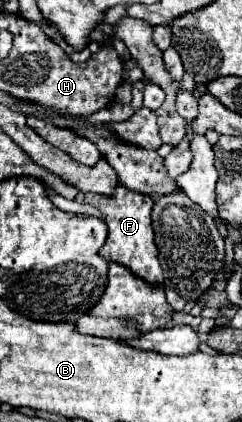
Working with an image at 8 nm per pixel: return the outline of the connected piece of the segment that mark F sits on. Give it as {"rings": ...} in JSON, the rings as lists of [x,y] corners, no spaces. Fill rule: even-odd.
{"rings":[[[124,185],[116,187],[114,197],[102,197],[96,193],[84,193],[82,195],[84,203],[94,205],[102,215],[104,221],[108,225],[108,241],[104,243],[104,247],[100,249],[100,255],[106,261],[114,261],[124,265],[126,269],[130,269],[136,277],[144,279],[146,283],[162,283],[162,267],[158,261],[158,249],[156,249],[154,231],[150,225],[150,211],[152,211],[152,197],[142,195],[142,193],[134,193],[130,189],[126,189]]]}

